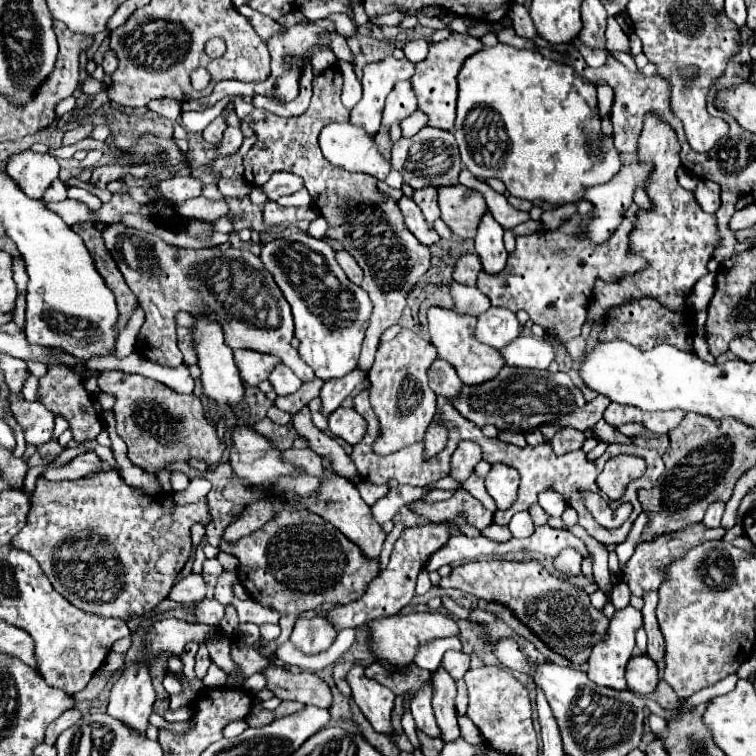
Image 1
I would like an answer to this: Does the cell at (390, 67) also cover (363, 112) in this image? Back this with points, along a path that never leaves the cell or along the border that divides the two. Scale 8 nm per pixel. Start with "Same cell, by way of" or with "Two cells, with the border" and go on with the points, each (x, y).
Same cell, by way of (377, 87), (368, 102)

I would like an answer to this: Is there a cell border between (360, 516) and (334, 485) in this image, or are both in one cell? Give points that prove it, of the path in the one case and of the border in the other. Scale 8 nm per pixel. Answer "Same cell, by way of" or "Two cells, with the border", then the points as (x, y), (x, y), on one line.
Same cell, by way of (354, 496)

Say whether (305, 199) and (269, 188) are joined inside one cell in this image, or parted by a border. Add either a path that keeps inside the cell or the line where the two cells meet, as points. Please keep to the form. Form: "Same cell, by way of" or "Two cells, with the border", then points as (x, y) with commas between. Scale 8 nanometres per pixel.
Two cells, with the border (278, 202), (278, 199), (281, 199), (285, 196), (293, 195), (294, 193), (300, 191), (300, 189), (303, 189), (305, 186)

